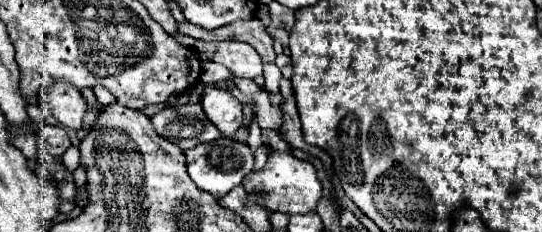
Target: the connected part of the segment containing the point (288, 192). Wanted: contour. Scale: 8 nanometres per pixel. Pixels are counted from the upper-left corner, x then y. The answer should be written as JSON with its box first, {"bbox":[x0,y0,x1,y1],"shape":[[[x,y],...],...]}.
{"bbox":[242,151,322,215],"shape":[[[272,151],[268,155],[264,169],[248,173],[248,177],[244,177],[242,181],[242,187],[246,189],[246,193],[260,193],[262,195],[260,205],[264,209],[288,215],[316,211],[316,203],[322,197],[322,183],[316,177],[314,165],[308,161],[300,161],[290,153],[278,153],[278,151]]]}

